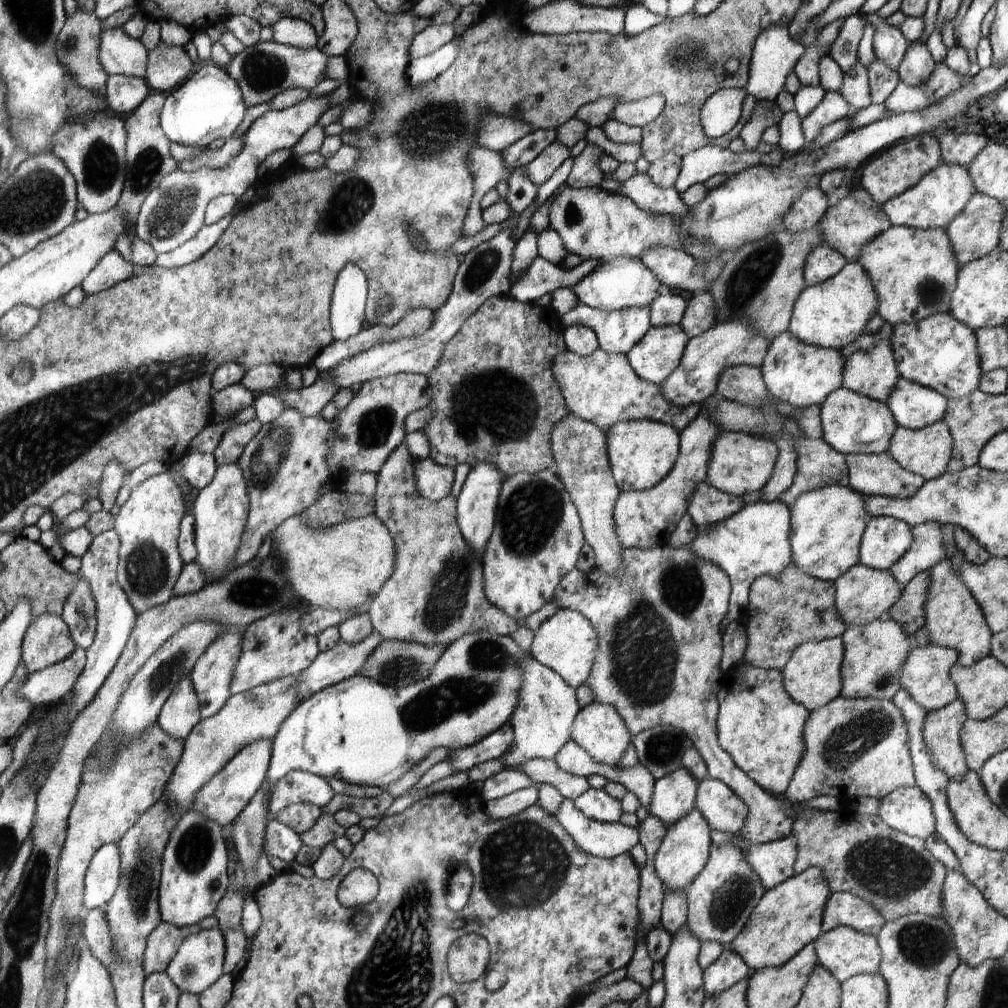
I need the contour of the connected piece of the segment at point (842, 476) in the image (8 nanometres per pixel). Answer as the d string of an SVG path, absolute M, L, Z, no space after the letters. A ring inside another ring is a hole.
M798 438L796 454L799 454L798 472L791 488L782 498L778 498L781 503L791 507L796 498L811 490L822 490L828 485L850 486L850 467L846 455L823 438Z

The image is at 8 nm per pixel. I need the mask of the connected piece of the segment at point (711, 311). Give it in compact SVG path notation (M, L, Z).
M699 291L687 302L687 310L680 325L689 338L694 338L706 333L717 323L716 313L715 296L709 291Z

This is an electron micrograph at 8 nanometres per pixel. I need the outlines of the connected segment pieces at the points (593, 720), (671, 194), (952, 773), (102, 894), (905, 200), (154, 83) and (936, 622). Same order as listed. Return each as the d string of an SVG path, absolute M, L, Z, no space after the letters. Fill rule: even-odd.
M593 701L579 710L574 728L571 729L571 739L583 748L594 762L616 766L622 760L624 752L628 750L633 736L628 730L627 723L624 722L623 715L616 710L616 707Z
M634 173L626 182L622 183L613 183L611 180L604 179L600 187L627 195L638 206L644 210L651 211L652 214L684 218L686 214L691 212L691 207L682 202L680 192L676 188L660 188L660 186L656 186L648 173Z
M958 698L942 709L928 712L923 729L933 759L954 780L964 780L970 770L961 738L967 720L967 706Z
M120 843L107 844L95 854L87 872L87 906L89 909L106 908L116 896L121 883L122 848Z
M940 164L927 174L918 185L912 186L906 193L881 204L892 225L914 227L922 230L930 228L945 229L960 216L968 201L977 192L975 180L968 167L958 164Z
M164 41L151 50L148 81L154 92L171 93L195 76L198 66L186 48L168 46Z
M949 559L939 562L930 569L930 586L928 586L928 598L924 604L924 616L926 616L926 622L923 627L928 630L931 644L959 651L959 660L956 661L956 665L972 666L991 654L991 640L994 632L988 626L987 618L978 600L960 578L959 567Z

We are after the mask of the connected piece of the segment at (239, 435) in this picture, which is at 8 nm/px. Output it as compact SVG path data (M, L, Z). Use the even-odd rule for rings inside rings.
M255 418L228 428L214 452L218 464L226 466L239 463L248 443L258 434L260 427L260 422Z

